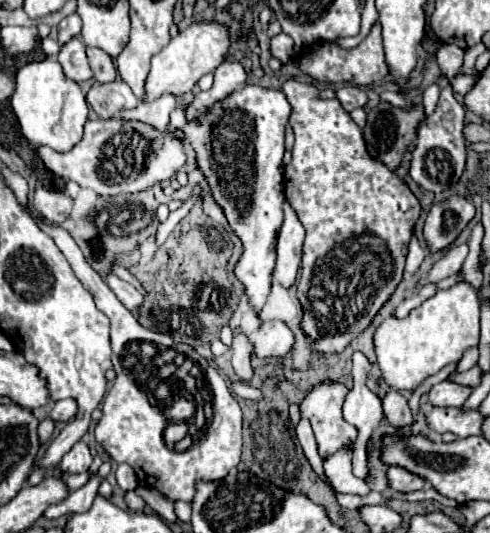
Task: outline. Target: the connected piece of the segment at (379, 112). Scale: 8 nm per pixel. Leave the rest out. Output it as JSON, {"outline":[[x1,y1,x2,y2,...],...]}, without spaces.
{"outline":[[384,101,378,103,368,113,366,125,362,129,364,139,366,139,366,149,370,151,370,157,378,159,386,167,390,167,390,171,396,171,398,165,400,165,400,161,402,161,402,155,404,155,406,147,410,145,410,141,416,135,416,127,422,121,422,117,424,117,422,105,412,107,412,109,398,109,398,107,392,107,390,103,384,103]]}

